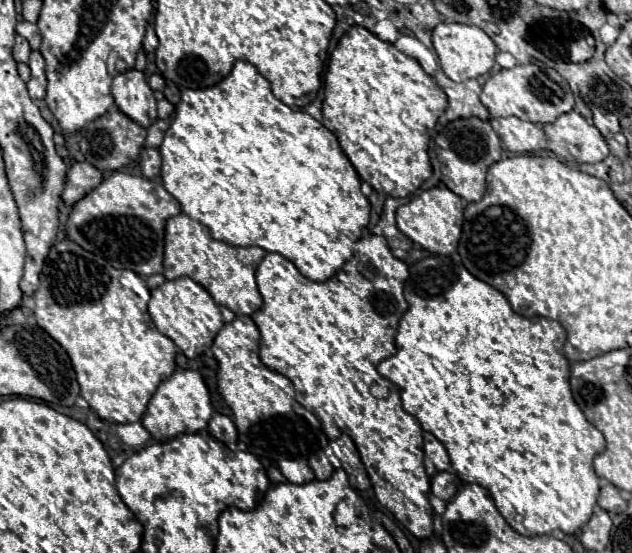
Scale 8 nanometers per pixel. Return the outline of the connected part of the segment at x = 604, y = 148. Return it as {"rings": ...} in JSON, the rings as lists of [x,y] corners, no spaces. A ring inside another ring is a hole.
{"rings":[[[575,110],[561,114],[551,124],[543,124],[543,130],[547,136],[547,148],[555,152],[559,158],[575,160],[579,164],[583,162],[595,164],[609,156],[609,146],[601,136],[601,132]],[[571,146],[579,148],[577,158],[573,158],[569,150]]]}

